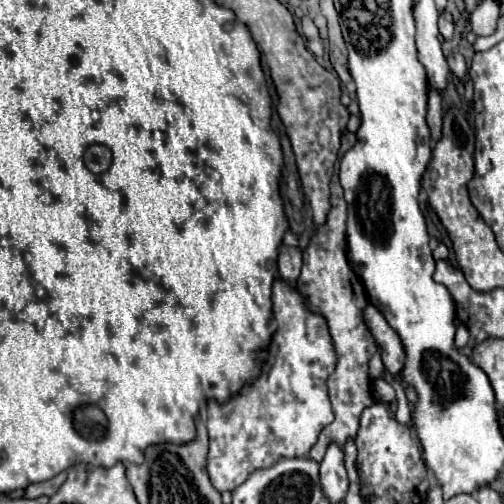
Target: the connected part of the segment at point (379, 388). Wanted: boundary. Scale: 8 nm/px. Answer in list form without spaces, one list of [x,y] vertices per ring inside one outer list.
[[[382,377],[378,378],[372,387],[372,393],[375,400],[382,403],[392,403],[396,401],[394,388]]]

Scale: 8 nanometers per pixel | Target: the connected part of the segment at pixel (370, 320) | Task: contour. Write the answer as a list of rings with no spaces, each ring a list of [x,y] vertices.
[[[374,305],[364,309],[364,319],[374,335],[374,341],[382,347],[382,361],[384,361],[386,369],[396,379],[400,379],[400,373],[404,369],[404,359],[406,359],[400,337],[396,335],[396,331],[392,331],[392,327],[388,327],[386,319],[380,315],[380,311]]]

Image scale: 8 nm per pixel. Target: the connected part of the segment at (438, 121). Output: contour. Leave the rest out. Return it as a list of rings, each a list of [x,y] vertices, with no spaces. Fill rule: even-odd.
[[[430,89],[428,93],[428,115],[426,115],[432,141],[438,141],[442,137],[442,99],[436,89]]]

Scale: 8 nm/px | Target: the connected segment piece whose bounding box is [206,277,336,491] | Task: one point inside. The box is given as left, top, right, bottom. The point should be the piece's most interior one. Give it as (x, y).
(280, 415)

